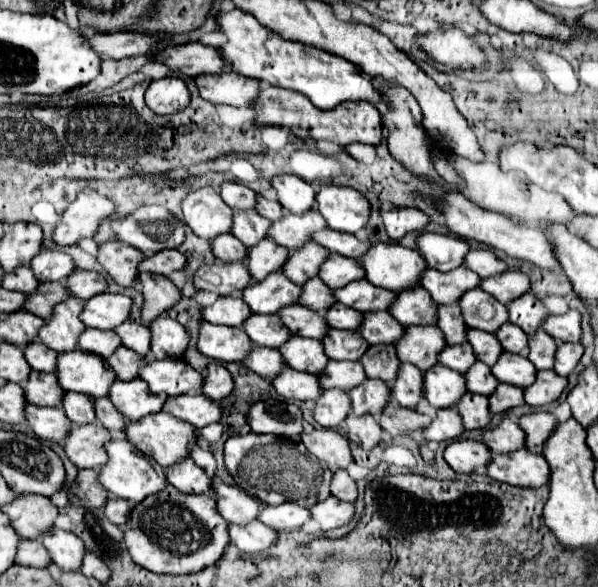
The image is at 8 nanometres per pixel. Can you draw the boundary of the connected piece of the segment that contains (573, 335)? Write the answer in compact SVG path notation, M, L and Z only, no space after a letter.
M576 309L566 311L564 315L550 315L542 323L542 331L558 341L578 343L580 341L580 313Z

